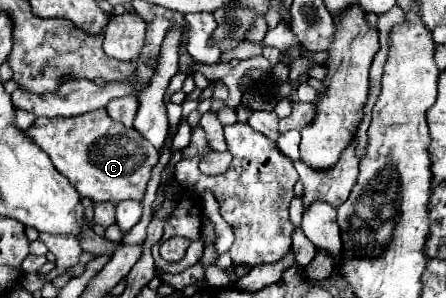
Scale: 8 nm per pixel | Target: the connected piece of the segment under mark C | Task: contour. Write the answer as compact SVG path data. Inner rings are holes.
M106 108L90 110L72 118L38 118L36 124L26 132L52 160L54 168L64 174L76 192L82 198L90 198L92 202L112 202L118 204L122 200L142 200L146 186L152 178L152 168L158 164L160 150L154 148L140 132L134 128L126 128L122 122L116 122L108 116Z

